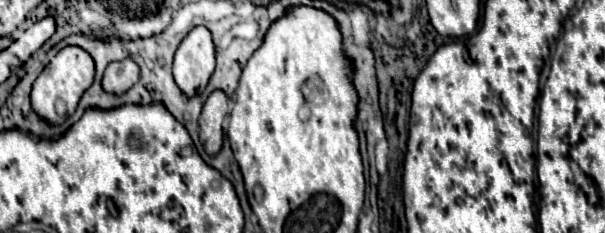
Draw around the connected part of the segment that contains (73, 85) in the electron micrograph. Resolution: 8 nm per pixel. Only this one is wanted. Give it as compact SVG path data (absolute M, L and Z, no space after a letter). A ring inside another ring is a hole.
M66 46L36 78L32 86L32 110L50 124L62 124L72 112L76 112L80 96L92 86L92 80L94 80L94 60L90 58L90 54L78 46Z

